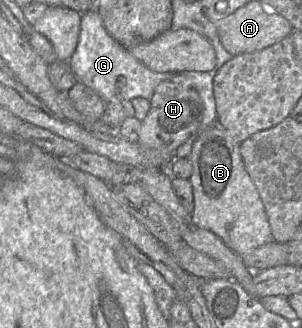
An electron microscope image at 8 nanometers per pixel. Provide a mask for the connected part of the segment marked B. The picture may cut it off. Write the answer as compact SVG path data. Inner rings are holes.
M218 123L201 130L195 138L189 160L193 172L189 178L192 184L194 209L191 217L200 228L212 232L234 253L241 255L270 243L272 239L268 217L251 177L246 171L240 154L240 145Z

